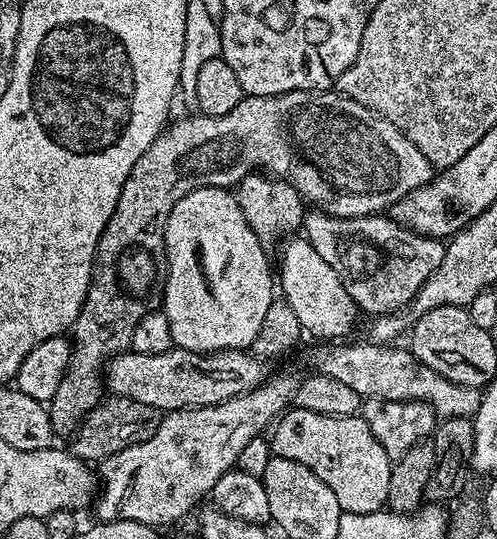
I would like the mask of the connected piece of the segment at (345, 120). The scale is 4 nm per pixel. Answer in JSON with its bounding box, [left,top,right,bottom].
[48,90,436,434]

